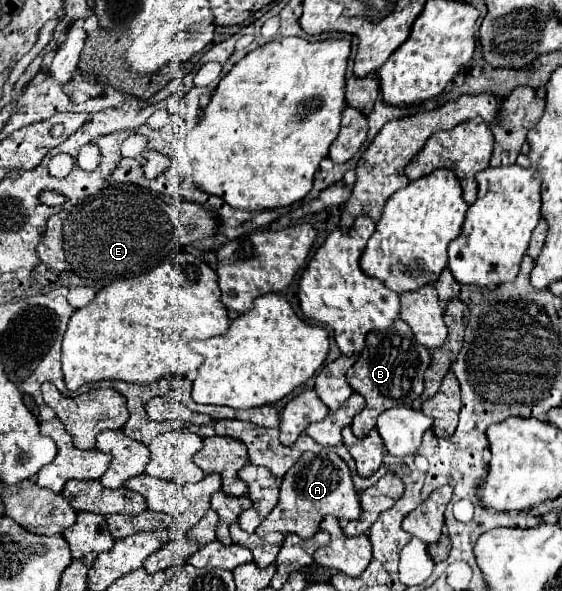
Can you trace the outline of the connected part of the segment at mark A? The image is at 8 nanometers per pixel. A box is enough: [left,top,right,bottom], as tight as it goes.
[255,452,361,540]

